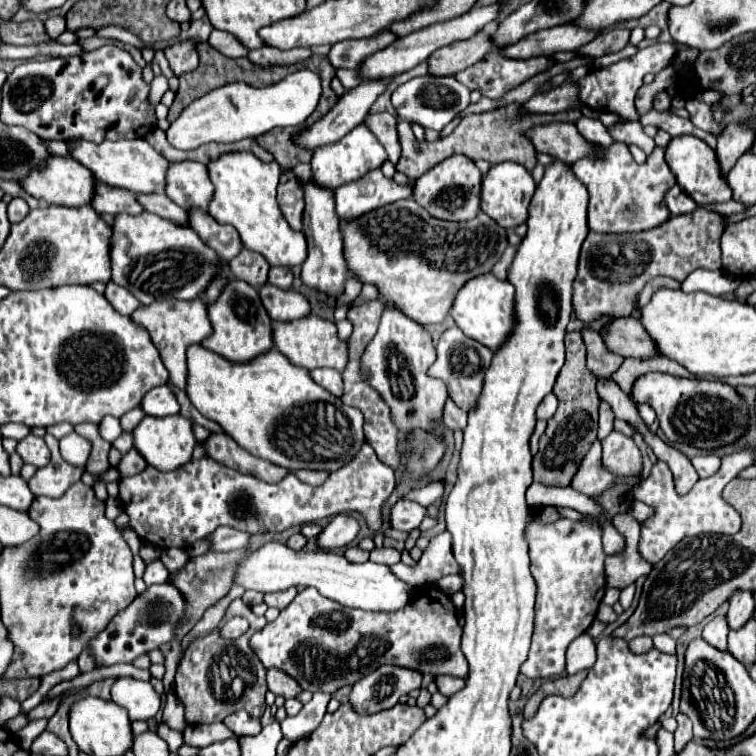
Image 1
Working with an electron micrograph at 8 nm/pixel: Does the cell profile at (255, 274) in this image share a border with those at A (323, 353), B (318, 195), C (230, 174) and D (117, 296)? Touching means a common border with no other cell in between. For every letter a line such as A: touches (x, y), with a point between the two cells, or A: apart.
A: apart
B: apart
C: touches (259, 254)
D: apart

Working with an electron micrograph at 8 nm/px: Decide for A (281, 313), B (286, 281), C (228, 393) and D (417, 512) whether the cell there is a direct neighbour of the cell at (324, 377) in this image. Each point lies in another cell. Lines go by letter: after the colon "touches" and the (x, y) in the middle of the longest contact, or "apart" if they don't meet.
A: apart
B: apart
C: touches (322, 386)
D: apart

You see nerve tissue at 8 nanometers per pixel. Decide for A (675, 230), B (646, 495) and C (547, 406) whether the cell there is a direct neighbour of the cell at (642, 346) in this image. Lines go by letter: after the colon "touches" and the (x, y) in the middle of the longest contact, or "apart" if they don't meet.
A: touches (619, 316)
B: apart
C: apart

